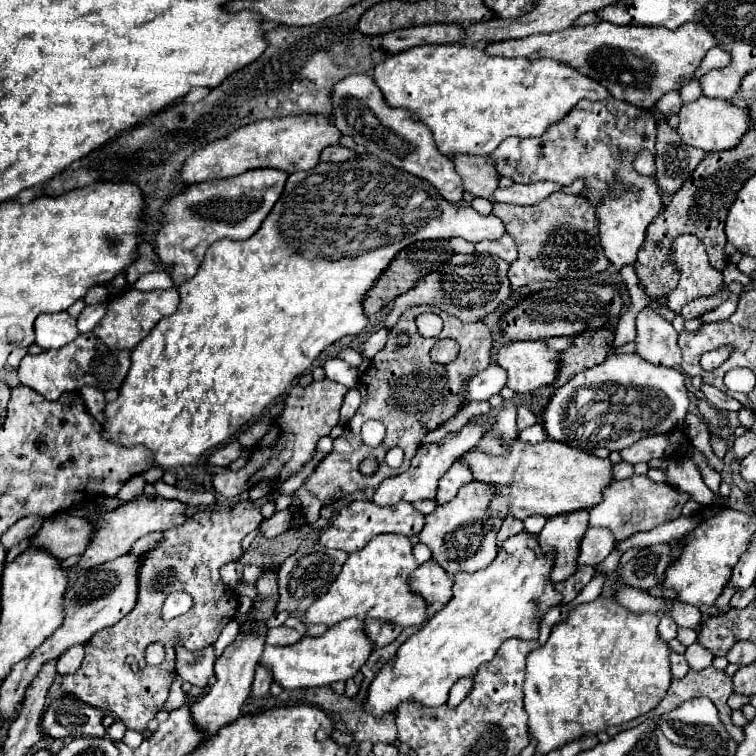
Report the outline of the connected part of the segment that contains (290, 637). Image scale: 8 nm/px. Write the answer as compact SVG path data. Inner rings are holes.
M279 625L279 627L271 627L269 633L267 633L267 643L269 645L293 645L301 639L299 631L295 629L289 629L285 625Z

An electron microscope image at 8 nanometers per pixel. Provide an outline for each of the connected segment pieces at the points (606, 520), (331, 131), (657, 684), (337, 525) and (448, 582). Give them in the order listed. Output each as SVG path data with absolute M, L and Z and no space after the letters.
M633 475L623 481L611 481L609 487L603 491L603 499L597 507L589 511L589 525L591 527L605 527L613 533L617 541L637 533L637 531L651 531L663 523L675 521L681 515L683 505L689 501L689 495L677 491L669 483L653 483L645 475Z
M285 117L285 119L265 119L249 123L231 135L217 139L213 143L207 143L201 147L201 151L195 151L189 161L185 161L185 167L181 169L181 179L185 179L185 185L191 183L203 183L203 181L215 181L215 179L229 179L235 175L241 175L251 169L271 167L281 169L285 173L295 171L309 171L313 165L319 163L319 153L339 143L341 131L323 117Z
M607 597L607 599L595 599L591 603L583 603L579 605L577 609L573 609L569 613L569 617L563 621L563 623L557 623L551 631L551 637L549 641L533 651L529 657L527 657L527 665L525 665L525 685L523 685L523 693L525 693L525 713L529 717L527 725L529 725L529 735L537 741L535 745L535 753L539 755L547 755L559 747L565 747L567 743L573 743L589 733L597 735L601 731L605 731L607 727L611 725L621 725L621 723L627 723L639 715L645 715L649 713L651 709L657 707L657 703L667 695L667 689L669 689L669 683L671 683L671 671L669 671L669 647L665 641L659 639L657 635L657 625L659 625L659 619L655 615L649 615L649 613L643 613L643 615L637 615L637 613L631 613L627 609L623 609L621 605L617 605L617 601L613 597Z
M353 501L351 505L339 509L335 519L331 519L329 527L323 531L319 543L329 549L341 549L345 553L353 553L363 545L367 545L371 537L379 533L399 533L405 537L419 535L419 531L423 529L423 523L425 523L423 513L419 513L411 503L405 503L405 501L397 503L395 507L379 507L371 501Z
M431 559L423 565L419 565L409 579L411 591L421 595L427 605L433 603L441 603L445 605L451 599L451 587L453 587L453 579Z

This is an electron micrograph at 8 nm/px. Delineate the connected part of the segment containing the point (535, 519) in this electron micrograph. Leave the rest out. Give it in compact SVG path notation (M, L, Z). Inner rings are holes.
M531 515L523 520L524 528L528 533L538 535L542 531L546 520L542 515Z

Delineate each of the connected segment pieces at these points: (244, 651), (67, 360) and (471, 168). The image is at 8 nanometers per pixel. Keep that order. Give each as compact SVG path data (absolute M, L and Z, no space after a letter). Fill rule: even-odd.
M267 565L263 569L263 573L259 575L259 579L255 581L257 597L255 597L253 607L249 611L249 619L239 625L237 639L217 659L217 663L215 663L215 677L217 677L215 685L211 685L209 691L207 691L207 695L203 695L199 701L195 701L191 705L191 713L193 713L195 723L201 729L205 727L207 735L217 733L223 725L229 725L237 717L241 717L243 705L249 699L251 683L253 683L253 673L255 673L255 667L257 667L257 663L261 659L261 653L263 653L263 647L265 647L267 619L275 613L275 607L279 603L279 599L277 599L277 571L279 571L279 567Z
M79 333L73 343L61 349L49 349L41 355L25 355L19 363L17 373L23 385L31 387L49 401L57 401L61 393L79 391L83 385L93 385L101 391L119 389L131 365L129 355L131 351L127 349L111 351L105 343L101 343L101 339L95 339L93 333Z
M457 155L455 171L461 175L463 189L475 197L493 199L493 191L499 183L499 173L489 157L475 157L475 155Z

